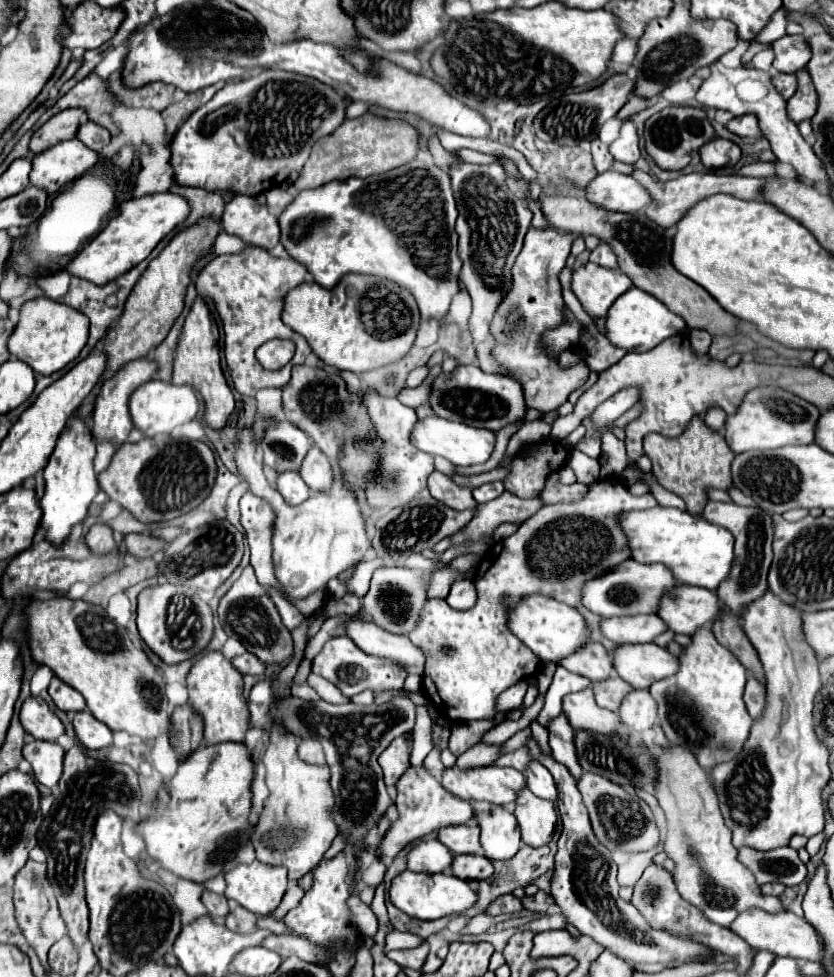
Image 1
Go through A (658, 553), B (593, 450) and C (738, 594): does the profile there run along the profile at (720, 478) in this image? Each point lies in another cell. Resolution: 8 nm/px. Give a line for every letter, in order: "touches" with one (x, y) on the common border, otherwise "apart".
A: touches (693, 514)
B: apart
C: touches (703, 508)

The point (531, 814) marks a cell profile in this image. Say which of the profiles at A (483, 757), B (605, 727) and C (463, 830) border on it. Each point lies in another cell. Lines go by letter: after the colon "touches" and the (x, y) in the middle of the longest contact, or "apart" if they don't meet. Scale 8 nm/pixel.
A: apart
B: apart
C: apart

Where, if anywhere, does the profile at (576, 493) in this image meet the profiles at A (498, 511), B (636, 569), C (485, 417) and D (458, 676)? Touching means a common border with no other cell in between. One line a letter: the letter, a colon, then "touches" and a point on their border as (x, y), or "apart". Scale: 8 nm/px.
A: touches (542, 499)
B: apart
C: apart
D: touches (570, 501)

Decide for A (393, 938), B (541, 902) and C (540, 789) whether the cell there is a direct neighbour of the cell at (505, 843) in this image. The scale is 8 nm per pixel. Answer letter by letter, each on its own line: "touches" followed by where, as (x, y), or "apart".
A: apart
B: apart
C: apart

